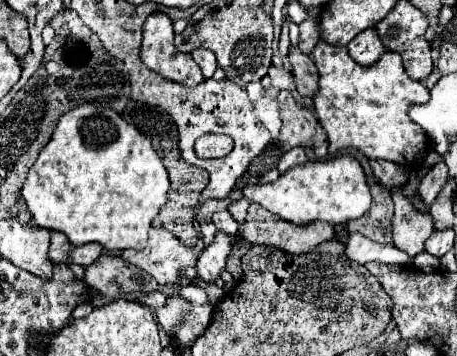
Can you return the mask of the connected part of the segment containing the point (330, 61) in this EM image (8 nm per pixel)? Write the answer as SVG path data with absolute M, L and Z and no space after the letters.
M321 39L315 45L315 49L309 53L309 57L315 61L315 65L319 69L319 89L313 95L313 103L315 103L315 113L317 113L321 127L327 131L329 153L333 155L339 149L355 147L355 149L363 151L367 159L369 157L371 159L387 159L393 163L401 163L405 167L415 165L417 153L425 151L429 147L429 139L425 139L425 131L421 131L421 127L417 127L417 123L413 123L409 119L407 111L415 103L427 103L429 89L425 85L421 85L419 81L413 81L405 73L401 55L395 51L385 51L377 63L363 67L349 57L347 47L329 47L329 43L325 43Z

